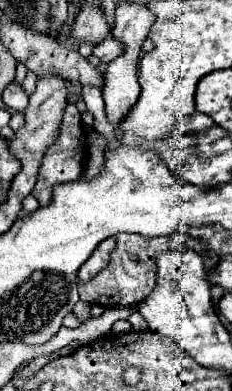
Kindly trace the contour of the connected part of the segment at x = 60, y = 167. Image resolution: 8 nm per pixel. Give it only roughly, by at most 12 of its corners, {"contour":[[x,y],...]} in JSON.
{"contour":[[68,105],[58,139],[48,147],[32,195],[40,207],[52,187],[78,181],[86,133]]}

